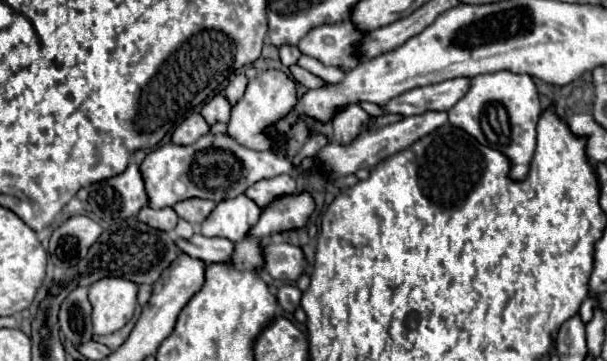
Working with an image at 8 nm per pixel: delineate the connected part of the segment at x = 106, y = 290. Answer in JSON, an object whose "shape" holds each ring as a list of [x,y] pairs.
{"shape":[[[101,278],[89,286],[89,300],[93,304],[93,332],[111,334],[125,326],[137,306],[135,282],[125,278]]]}

